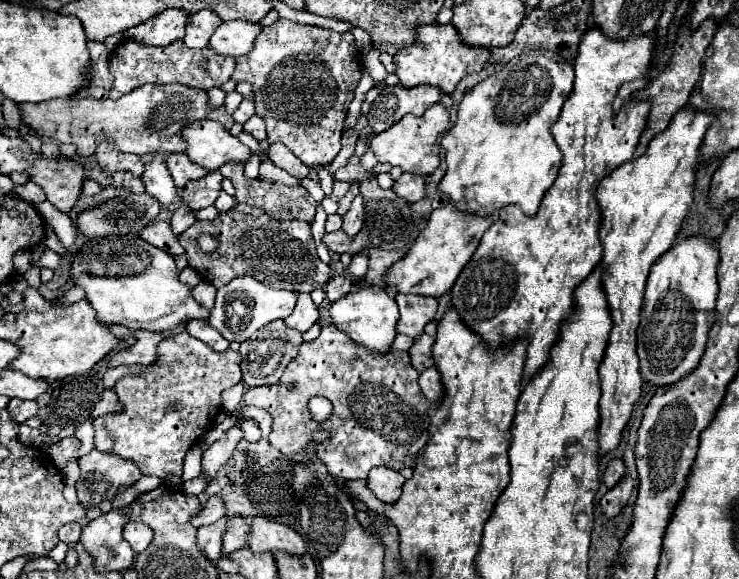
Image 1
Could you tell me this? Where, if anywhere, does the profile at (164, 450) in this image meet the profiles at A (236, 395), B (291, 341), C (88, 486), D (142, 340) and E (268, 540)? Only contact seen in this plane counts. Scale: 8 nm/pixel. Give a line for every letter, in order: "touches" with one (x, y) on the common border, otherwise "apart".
A: touches (224, 390)
B: touches (240, 365)
C: touches (121, 456)
D: touches (157, 353)
E: apart

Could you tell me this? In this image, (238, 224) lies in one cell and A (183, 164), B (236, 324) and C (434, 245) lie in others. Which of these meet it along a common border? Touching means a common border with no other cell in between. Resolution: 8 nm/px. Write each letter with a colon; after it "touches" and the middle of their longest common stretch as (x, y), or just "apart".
A: apart
B: touches (258, 281)
C: apart

